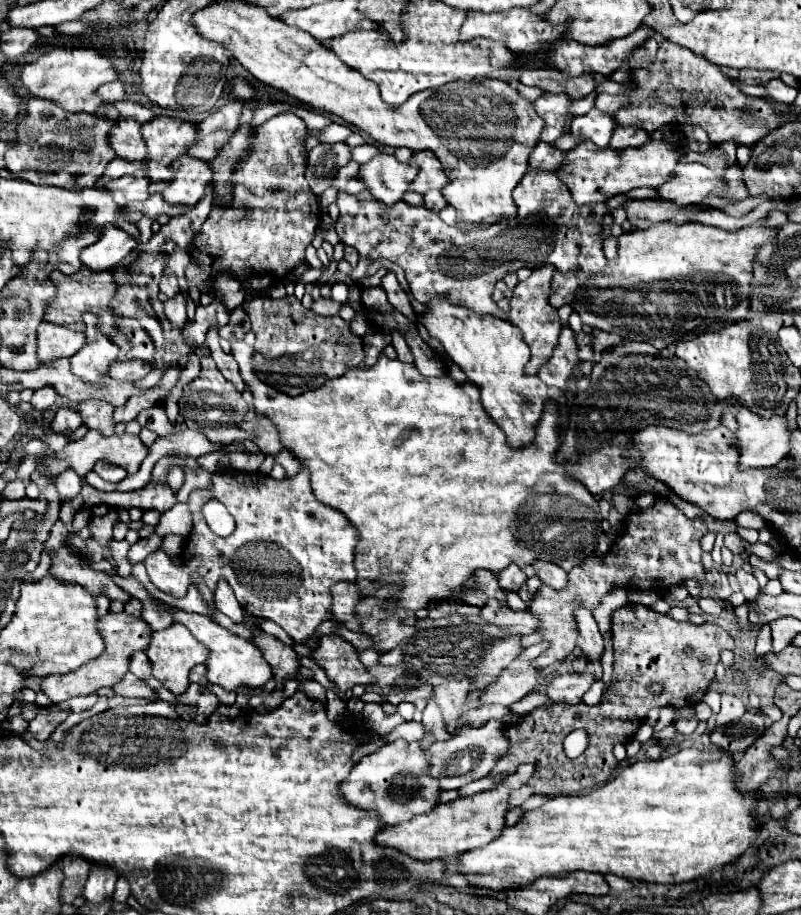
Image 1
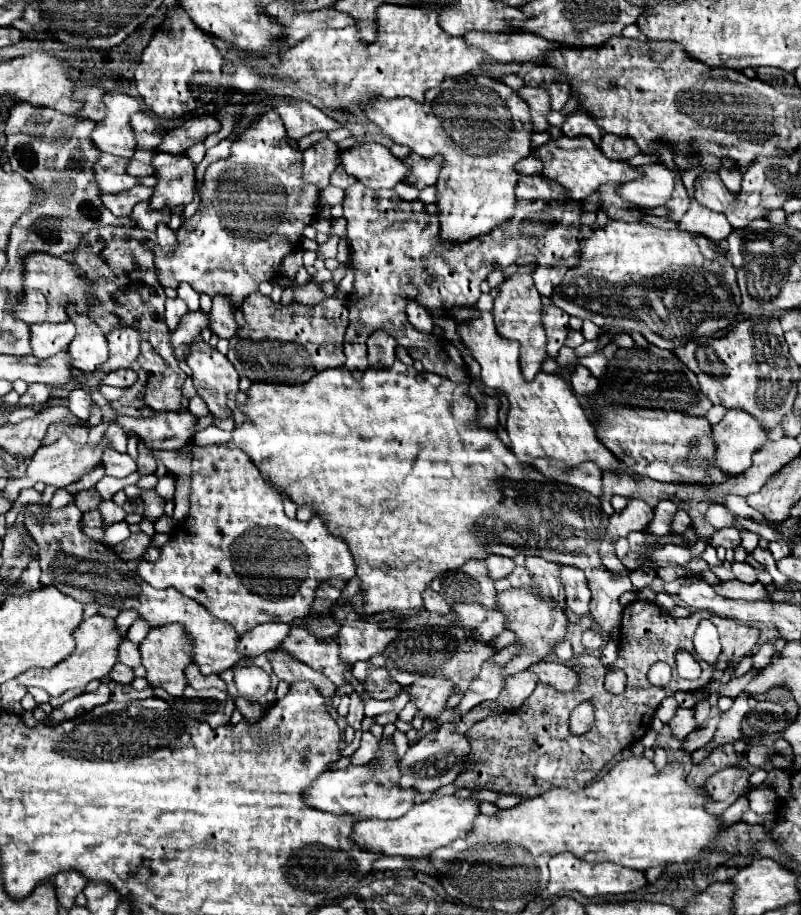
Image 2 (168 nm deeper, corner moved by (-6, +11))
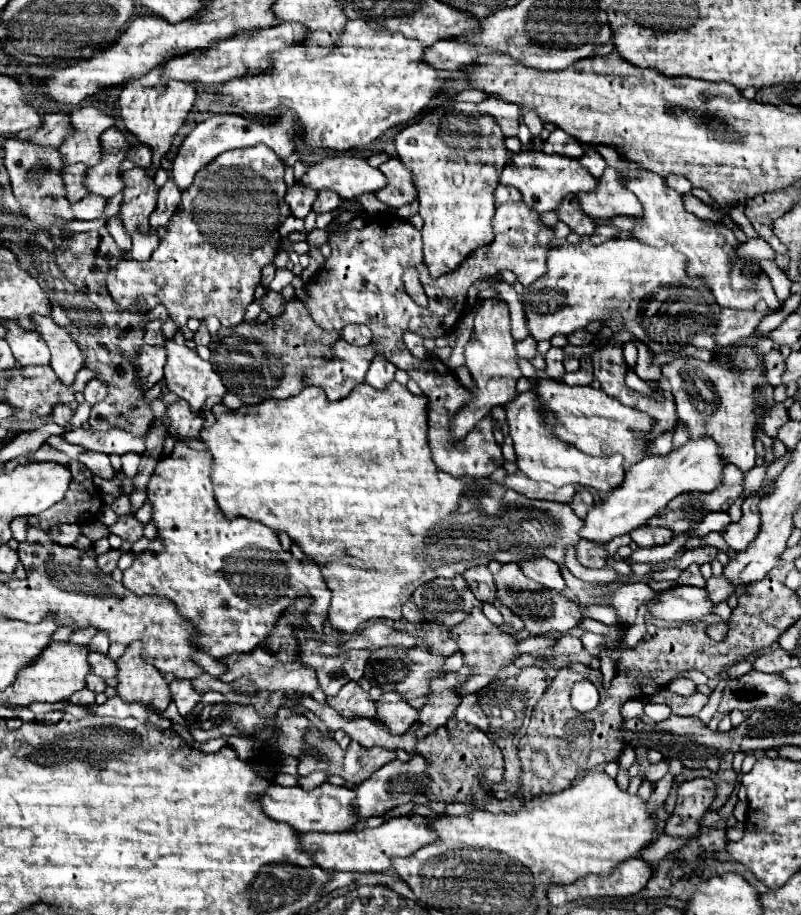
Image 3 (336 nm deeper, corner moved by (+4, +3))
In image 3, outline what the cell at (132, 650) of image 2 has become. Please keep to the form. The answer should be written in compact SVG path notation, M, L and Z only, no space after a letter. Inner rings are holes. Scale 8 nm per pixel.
M91 652L89 662L93 664L93 672L101 678L115 678L117 676L117 664L103 652Z

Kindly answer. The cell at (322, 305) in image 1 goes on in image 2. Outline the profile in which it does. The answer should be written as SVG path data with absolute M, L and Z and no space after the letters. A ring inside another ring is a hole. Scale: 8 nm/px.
M303 284L303 286L297 286L295 288L295 294L293 294L293 302L297 304L317 304L319 300L327 298L323 292L321 292L321 286L319 284Z

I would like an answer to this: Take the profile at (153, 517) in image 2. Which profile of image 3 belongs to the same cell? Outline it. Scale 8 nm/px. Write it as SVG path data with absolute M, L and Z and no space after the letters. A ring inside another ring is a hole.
M127 514L127 516L119 516L117 518L117 524L115 524L115 528L111 528L111 532L121 536L123 540L137 542L143 536L143 528L145 526L133 514Z

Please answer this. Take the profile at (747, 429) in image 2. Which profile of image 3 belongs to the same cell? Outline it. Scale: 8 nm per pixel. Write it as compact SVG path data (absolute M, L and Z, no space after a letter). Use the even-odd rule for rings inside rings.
M701 436L697 440L687 440L681 448L671 450L669 454L653 454L629 468L625 472L623 484L613 490L603 506L593 506L585 518L581 536L595 542L609 542L615 536L627 534L643 526L651 516L659 512L669 500L685 492L711 492L721 484L725 470L725 458L721 456L721 446L711 436Z

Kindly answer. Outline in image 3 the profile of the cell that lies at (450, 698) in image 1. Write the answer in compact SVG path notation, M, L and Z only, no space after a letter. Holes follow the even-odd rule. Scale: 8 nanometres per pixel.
M391 690L377 700L377 718L385 722L393 734L405 734L417 724L419 710L413 708L401 692Z

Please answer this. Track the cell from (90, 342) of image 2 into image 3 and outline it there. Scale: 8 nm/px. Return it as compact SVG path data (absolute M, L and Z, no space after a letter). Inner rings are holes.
M33 316L33 320L37 322L35 330L39 330L45 340L49 340L51 368L63 384L73 384L77 372L85 366L85 352L63 326L53 322L51 316Z

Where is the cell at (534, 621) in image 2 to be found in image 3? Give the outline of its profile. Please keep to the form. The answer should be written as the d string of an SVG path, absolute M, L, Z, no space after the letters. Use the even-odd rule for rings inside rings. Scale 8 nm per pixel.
M473 608L467 620L463 620L463 622L457 624L457 626L453 626L453 638L457 640L459 650L465 654L465 666L469 666L469 668L471 668L471 674L475 676L475 678L471 680L471 686L469 686L469 682L467 682L465 686L459 688L459 696L465 696L465 692L471 692L471 688L475 688L475 690L485 688L489 682L495 680L495 674L497 674L503 666L513 664L515 658L519 656L519 652L517 652L519 640L517 640L513 634L505 632L501 626L487 622L487 618L485 618L485 614L483 614L481 608Z

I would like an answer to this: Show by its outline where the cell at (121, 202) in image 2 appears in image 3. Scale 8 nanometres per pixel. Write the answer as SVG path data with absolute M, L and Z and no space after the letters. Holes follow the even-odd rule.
M89 194L85 196L85 200L73 204L73 212L77 218L81 220L93 220L93 218L101 218L105 214L107 208L107 198L97 196L97 194Z

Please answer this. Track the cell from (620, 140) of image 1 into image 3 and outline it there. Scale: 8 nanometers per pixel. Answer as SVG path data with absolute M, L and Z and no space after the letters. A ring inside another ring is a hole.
M589 148L581 158L579 158L579 162L581 162L581 166L583 168L587 168L593 176L597 176L597 178L601 178L601 174L603 174L603 170L605 170L605 160L603 160L603 156L595 150L595 148Z

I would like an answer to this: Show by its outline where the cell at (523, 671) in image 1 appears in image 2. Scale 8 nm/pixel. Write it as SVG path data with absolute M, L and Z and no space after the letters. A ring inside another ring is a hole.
M485 662L481 672L471 680L469 688L465 690L461 702L457 704L455 710L459 714L465 714L481 702L495 700L503 688L503 684L505 684L505 678L501 676L501 666L495 662Z

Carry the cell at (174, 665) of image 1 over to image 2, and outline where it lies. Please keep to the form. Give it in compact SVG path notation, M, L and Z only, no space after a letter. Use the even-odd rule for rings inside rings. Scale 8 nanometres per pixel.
M167 624L167 626L159 626L159 628L151 628L151 632L145 636L145 640L139 646L141 652L141 664L145 666L147 674L145 680L149 682L149 686L153 688L163 688L165 692L169 692L173 698L181 696L187 680L185 680L185 668L191 664L191 642L189 636L183 632L183 628L179 624Z

